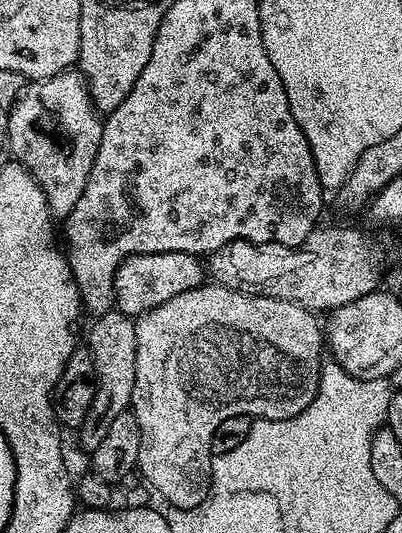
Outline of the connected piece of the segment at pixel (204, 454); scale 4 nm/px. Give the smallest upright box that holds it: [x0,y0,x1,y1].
[129,283,324,509]

